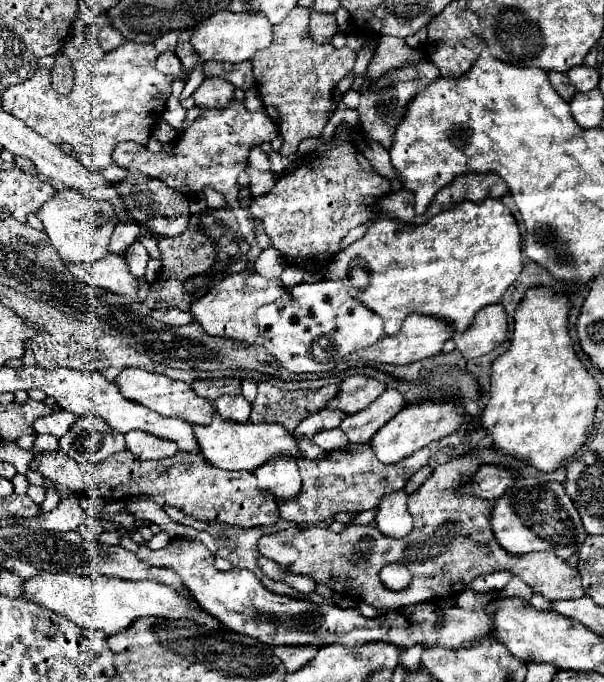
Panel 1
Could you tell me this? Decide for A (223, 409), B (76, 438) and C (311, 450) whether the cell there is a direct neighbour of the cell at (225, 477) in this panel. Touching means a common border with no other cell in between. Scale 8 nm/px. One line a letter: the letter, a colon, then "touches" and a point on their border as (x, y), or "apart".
A: apart
B: touches (89, 461)
C: apart

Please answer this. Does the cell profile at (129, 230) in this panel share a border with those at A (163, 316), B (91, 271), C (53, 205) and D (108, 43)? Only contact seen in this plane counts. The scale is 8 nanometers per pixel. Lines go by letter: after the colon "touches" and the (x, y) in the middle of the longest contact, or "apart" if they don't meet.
A: apart
B: touches (115, 253)
C: touches (110, 237)
D: apart

